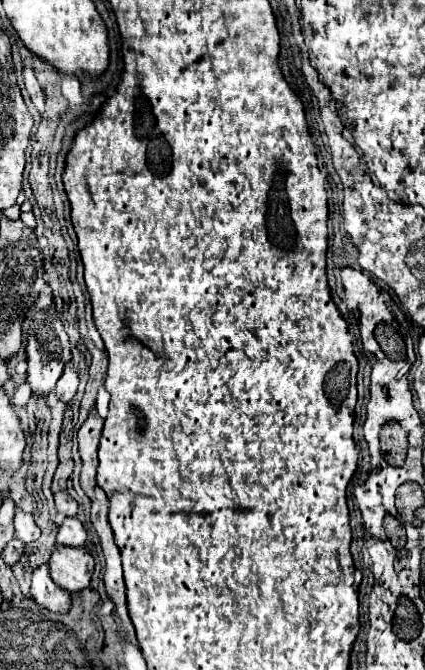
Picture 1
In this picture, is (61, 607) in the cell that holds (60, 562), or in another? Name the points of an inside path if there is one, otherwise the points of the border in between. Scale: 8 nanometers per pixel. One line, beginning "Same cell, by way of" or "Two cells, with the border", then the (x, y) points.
Two cells, with the border (48, 564), (51, 579), (53, 579), (53, 581), (59, 587), (61, 587), (61, 589), (65, 589), (65, 591), (68, 591), (70, 594), (74, 596)

